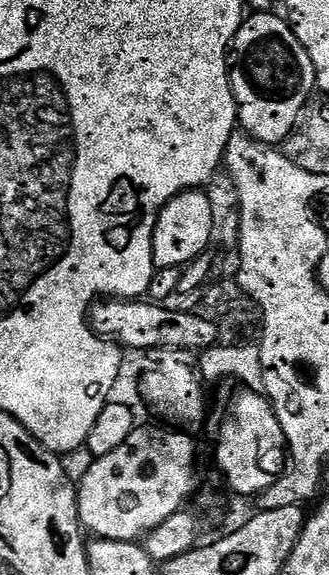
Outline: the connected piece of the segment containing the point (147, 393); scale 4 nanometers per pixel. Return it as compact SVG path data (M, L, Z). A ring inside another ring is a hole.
M153 350L152 367L140 378L140 394L161 423L184 432L196 429L208 418L209 383L200 370L199 357L191 350Z

